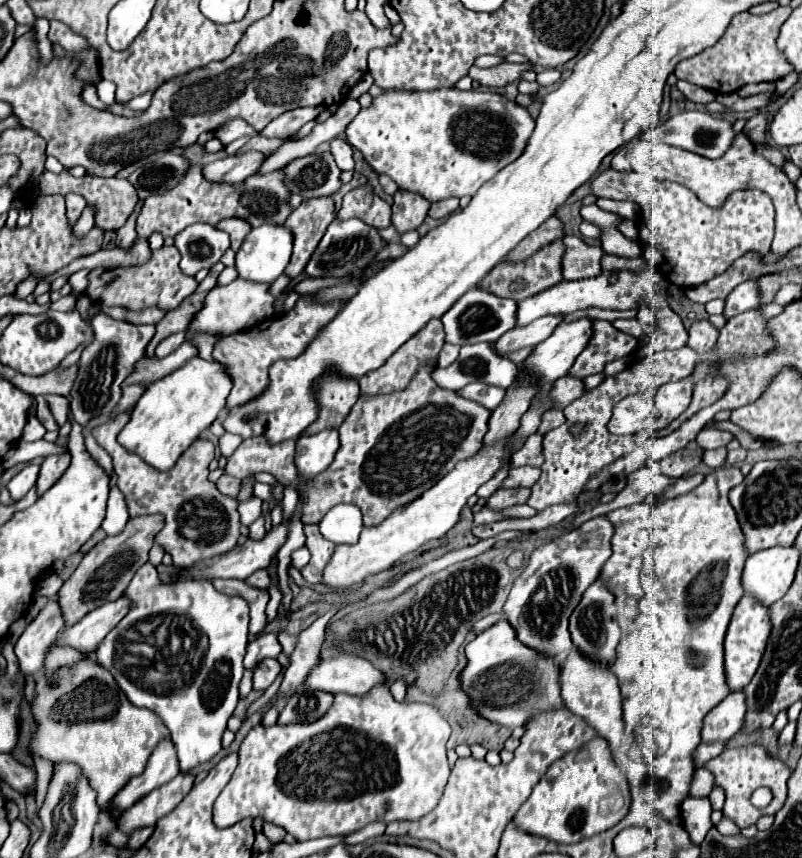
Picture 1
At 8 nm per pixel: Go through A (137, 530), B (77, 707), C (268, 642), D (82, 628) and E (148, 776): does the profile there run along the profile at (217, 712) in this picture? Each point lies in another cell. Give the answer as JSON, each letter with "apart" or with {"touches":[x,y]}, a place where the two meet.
{"A":{"touches":[134,574]},"B":{"touches":[128,698]},"C":{"touches":[244,656]},"D":{"touches":[117,623]},"E":{"touches":[176,753]}}

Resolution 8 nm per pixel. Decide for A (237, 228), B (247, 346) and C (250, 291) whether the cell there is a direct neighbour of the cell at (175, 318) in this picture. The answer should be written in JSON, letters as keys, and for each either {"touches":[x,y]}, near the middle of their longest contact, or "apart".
{"A":"apart","B":"apart","C":{"touches":[197,313]}}

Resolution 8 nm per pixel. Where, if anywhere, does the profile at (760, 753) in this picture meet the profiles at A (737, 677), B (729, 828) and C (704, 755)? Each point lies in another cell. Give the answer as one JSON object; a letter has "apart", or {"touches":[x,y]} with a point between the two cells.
{"A":"apart","B":{"touches":[733,821]},"C":{"touches":[715,757]}}

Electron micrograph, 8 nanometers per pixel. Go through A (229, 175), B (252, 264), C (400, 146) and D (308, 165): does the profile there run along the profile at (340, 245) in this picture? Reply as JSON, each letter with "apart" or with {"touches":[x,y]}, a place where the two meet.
{"A":"apart","B":"apart","C":"apart","D":"apart"}

